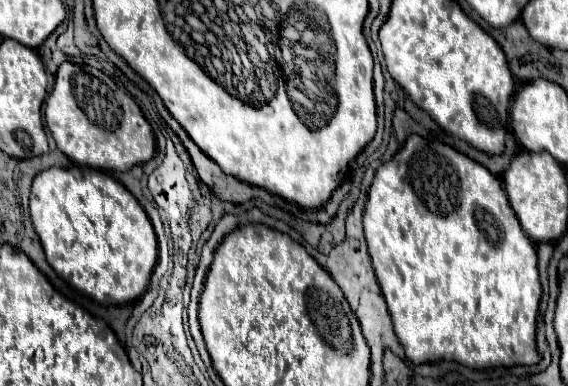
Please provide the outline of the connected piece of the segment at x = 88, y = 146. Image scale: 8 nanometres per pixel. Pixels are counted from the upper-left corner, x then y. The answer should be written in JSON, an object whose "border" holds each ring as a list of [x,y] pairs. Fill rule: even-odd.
{"border":[[[63,62],[59,66],[55,88],[53,88],[51,96],[47,98],[45,120],[47,120],[47,128],[51,130],[51,134],[57,142],[57,148],[81,166],[91,166],[97,170],[125,172],[135,164],[149,162],[155,154],[155,138],[153,138],[151,126],[145,120],[139,106],[127,94],[119,92],[117,86],[109,86],[109,82],[105,82],[103,78],[87,74],[81,66],[77,66],[73,62]]]}

